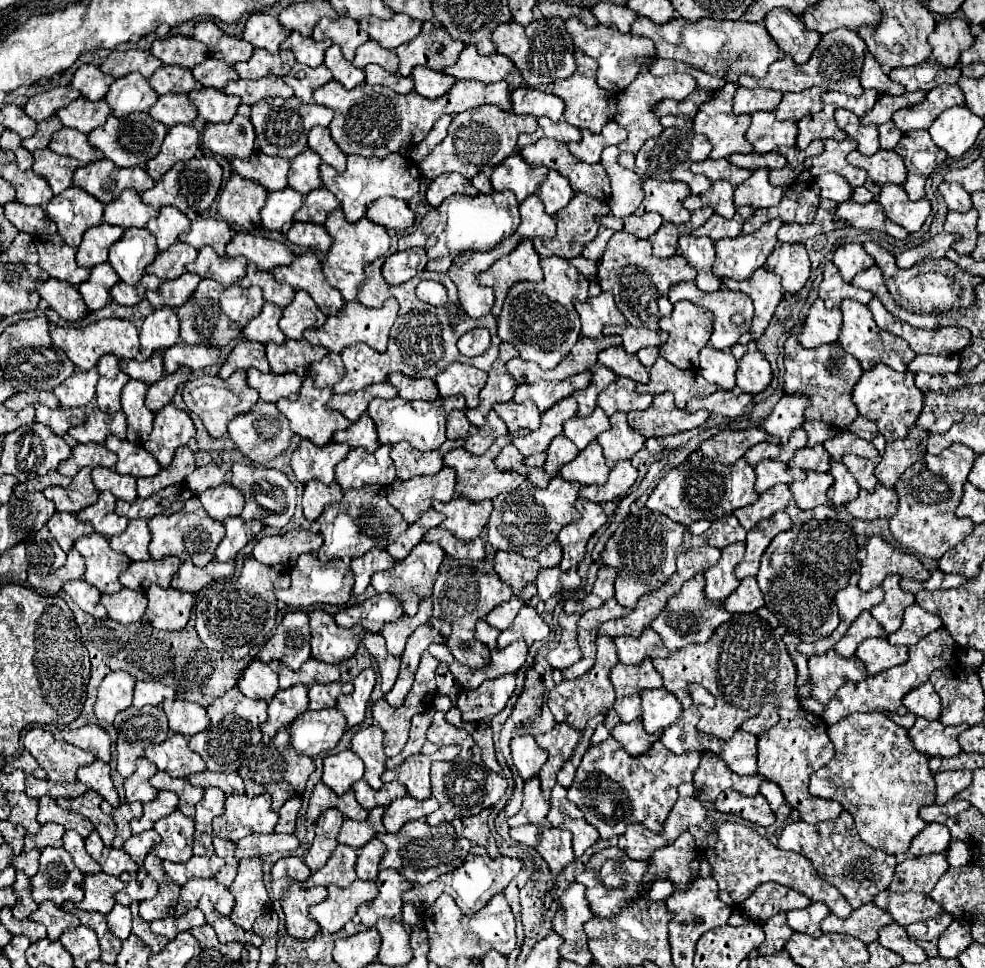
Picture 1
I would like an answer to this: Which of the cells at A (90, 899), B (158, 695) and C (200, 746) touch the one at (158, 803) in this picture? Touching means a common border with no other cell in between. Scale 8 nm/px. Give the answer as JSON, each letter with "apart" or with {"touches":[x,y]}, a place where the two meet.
{"A":"apart","B":"apart","C":"apart"}

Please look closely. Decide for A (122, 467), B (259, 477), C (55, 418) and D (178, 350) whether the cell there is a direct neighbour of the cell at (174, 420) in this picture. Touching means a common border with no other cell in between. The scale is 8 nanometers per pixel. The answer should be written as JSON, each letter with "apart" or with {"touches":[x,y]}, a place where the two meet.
{"A":{"touches":[152,455]},"B":"apart","C":"apart","D":"apart"}

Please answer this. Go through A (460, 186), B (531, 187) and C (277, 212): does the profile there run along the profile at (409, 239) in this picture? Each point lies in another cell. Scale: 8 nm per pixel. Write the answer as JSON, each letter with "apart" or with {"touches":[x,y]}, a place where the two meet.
{"A":{"touches":[453,195]},"B":{"touches":[510,191]},"C":"apart"}

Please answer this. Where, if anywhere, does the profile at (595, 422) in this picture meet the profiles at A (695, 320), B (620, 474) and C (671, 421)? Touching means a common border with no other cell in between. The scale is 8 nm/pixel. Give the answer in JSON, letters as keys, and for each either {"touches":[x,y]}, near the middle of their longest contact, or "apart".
{"A":"apart","B":"apart","C":"apart"}

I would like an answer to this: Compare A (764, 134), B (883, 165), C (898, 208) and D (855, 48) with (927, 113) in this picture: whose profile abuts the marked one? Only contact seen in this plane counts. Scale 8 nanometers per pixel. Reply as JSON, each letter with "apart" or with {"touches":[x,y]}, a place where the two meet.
{"A":"apart","B":"apart","C":"apart","D":"apart"}

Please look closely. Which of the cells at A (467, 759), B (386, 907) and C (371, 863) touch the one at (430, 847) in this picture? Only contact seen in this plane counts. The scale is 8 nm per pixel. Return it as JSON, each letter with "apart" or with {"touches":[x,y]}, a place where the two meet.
{"A":{"touches":[438,824]},"B":{"touches":[392,869]},"C":{"touches":[383,855]}}

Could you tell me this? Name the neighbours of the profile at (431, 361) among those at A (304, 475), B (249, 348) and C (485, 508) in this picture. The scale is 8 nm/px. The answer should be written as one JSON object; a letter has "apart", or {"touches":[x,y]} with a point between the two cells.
{"A":"apart","B":"apart","C":"apart"}

